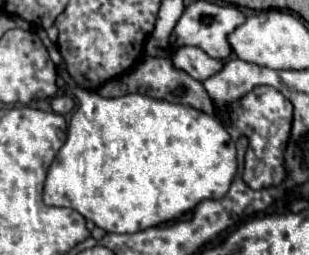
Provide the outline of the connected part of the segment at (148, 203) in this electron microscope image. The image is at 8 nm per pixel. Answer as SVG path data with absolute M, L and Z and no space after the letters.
M40 30L39 36L60 76L80 103L78 111L72 115L68 139L48 169L44 183L46 205L72 207L110 233L136 233L178 219L204 199L222 199L228 193L236 175L236 145L218 117L206 115L194 107L158 101L140 93L108 99L94 91L78 91L78 87L70 83L70 75L57 46L49 40L45 30Z

